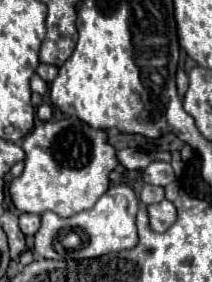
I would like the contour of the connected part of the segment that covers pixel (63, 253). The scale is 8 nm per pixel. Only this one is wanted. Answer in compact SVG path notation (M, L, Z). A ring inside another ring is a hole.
M125 182L110 186L90 210L82 210L70 218L60 218L54 212L44 212L42 226L34 238L34 250L38 256L52 260L98 258L110 252L130 250L138 244L136 212L138 198L133 188Z

